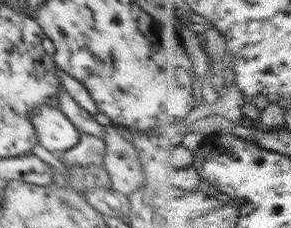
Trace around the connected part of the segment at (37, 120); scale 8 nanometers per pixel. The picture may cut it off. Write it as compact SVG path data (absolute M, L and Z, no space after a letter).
M37 106L33 108L31 117L39 145L51 153L62 154L80 139L80 132L59 108Z

